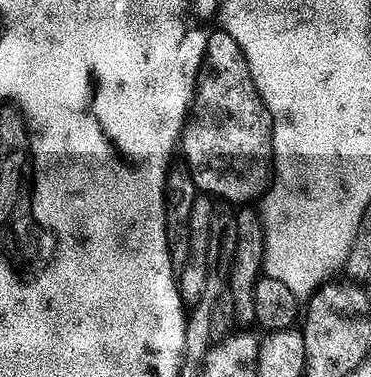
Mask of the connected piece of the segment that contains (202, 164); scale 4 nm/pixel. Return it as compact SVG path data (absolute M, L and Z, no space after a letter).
M222 30L212 31L207 37L203 66L199 69L195 86L195 100L183 125L181 156L187 159L185 167L200 193L210 194L235 206L246 205L254 196L255 199L262 197L265 185L273 175L271 116L257 94L257 86L253 82L253 74L249 74L249 62L241 46L237 46L237 42Z

